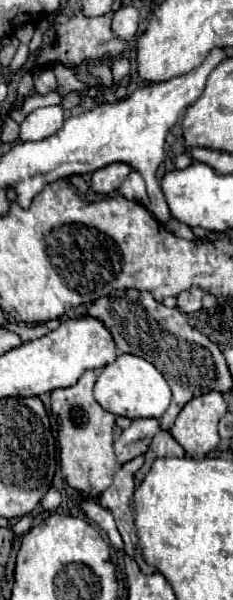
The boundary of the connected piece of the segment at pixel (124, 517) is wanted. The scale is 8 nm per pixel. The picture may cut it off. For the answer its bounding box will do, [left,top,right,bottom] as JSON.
[98,456,156,574]

